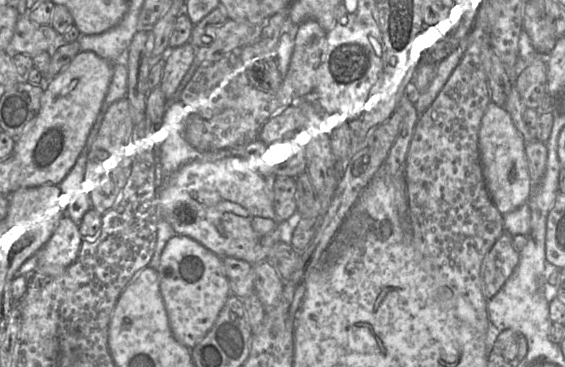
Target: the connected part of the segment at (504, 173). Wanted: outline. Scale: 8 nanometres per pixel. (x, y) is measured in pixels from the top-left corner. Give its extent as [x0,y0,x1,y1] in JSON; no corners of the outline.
[478,100,533,215]

